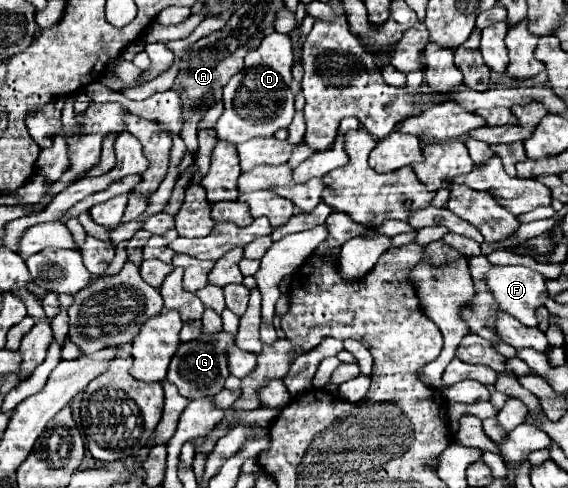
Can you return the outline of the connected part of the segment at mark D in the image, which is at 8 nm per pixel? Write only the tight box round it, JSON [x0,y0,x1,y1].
[216,32,294,144]

